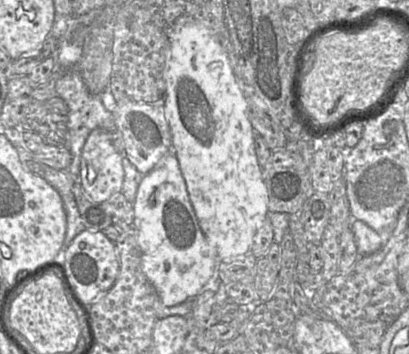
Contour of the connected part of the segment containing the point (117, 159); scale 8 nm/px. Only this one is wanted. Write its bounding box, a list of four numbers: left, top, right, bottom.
[82,128,123,203]

